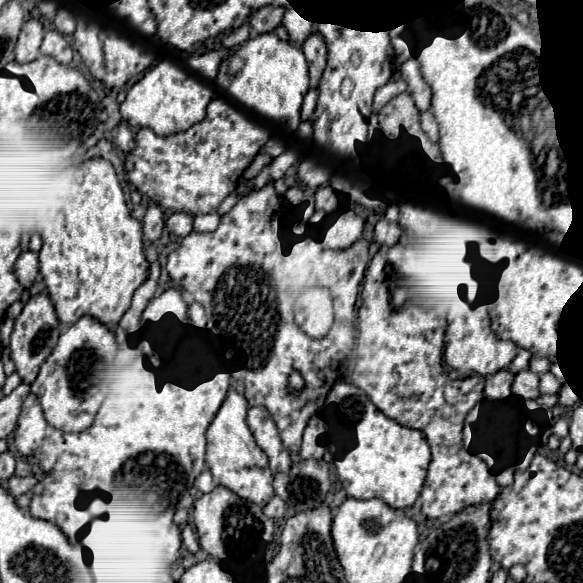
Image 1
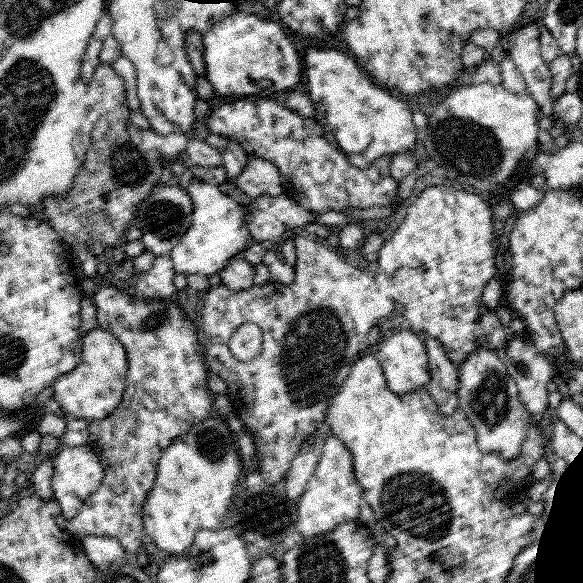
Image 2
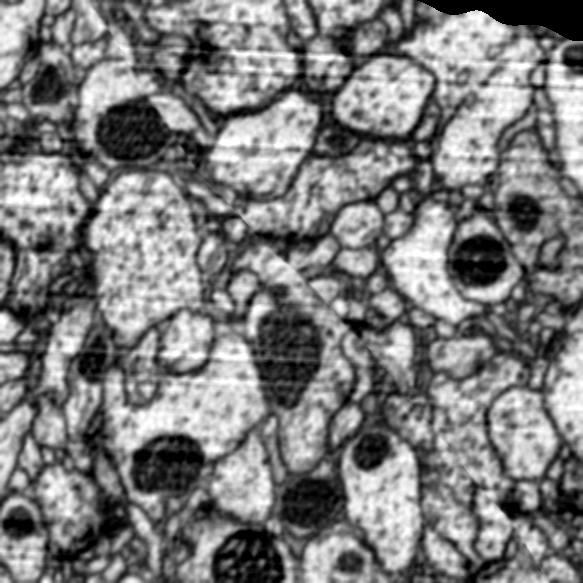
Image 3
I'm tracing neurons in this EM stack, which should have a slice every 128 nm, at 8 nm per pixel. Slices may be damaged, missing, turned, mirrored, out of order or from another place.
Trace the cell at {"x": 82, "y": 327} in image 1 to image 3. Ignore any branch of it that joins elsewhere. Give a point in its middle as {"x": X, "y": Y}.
{"x": 98, "y": 353}

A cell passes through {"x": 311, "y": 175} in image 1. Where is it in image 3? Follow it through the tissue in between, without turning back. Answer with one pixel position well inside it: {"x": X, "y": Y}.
{"x": 363, "y": 263}

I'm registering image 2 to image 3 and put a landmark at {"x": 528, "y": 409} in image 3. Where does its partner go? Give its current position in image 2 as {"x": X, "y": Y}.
{"x": 98, "y": 354}

